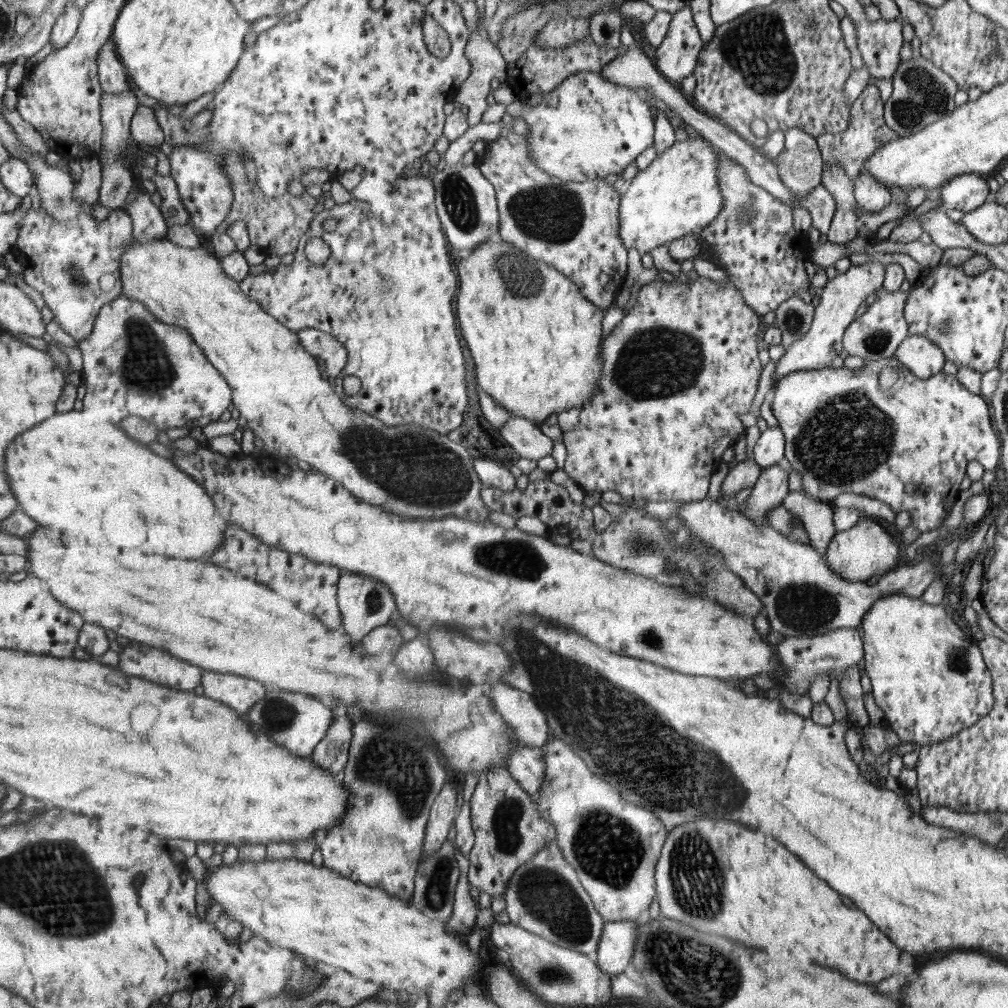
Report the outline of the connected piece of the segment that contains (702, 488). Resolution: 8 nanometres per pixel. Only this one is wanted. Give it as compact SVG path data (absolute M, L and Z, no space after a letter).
M698 276L696 280L684 281L683 279L677 282L654 280L648 284L642 285L640 294L636 298L636 304L629 310L625 311L624 318L614 327L614 329L604 338L604 350L602 350L603 376L598 380L596 388L594 388L594 396L590 398L590 402L586 402L582 406L582 410L579 414L579 422L574 427L574 430L568 431L563 434L563 443L567 448L567 456L563 467L564 472L568 474L572 480L584 490L585 493L592 493L593 491L599 491L601 493L606 490L615 490L619 492L624 501L635 500L635 503L643 504L647 501L665 501L676 500L683 502L692 502L694 500L704 500L706 498L706 492L708 492L708 484L710 484L710 476L712 476L712 470L716 466L716 462L722 458L722 450L726 450L728 446L732 446L732 442L740 436L740 434L746 434L744 428L742 428L742 420L740 420L740 414L746 414L750 404L752 404L754 394L756 394L756 388L758 388L758 378L762 374L762 364L760 364L760 358L758 358L758 316L756 316L755 310L752 310L750 305L746 304L745 298L741 293L740 288L736 287L733 283L724 283L720 281L710 280L710 278L704 278Z

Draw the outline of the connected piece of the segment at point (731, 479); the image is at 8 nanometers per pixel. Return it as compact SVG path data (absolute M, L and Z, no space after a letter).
M744 460L728 471L721 484L720 500L726 500L724 504L734 505L734 495L743 488L752 488L761 473L761 466L754 461Z

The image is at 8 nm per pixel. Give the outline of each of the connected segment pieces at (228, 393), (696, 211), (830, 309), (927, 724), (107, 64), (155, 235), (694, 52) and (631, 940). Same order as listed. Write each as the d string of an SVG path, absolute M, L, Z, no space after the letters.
M123 295L100 310L95 326L92 327L92 334L82 339L78 346L82 352L84 361L82 384L87 388L86 396L83 398L83 408L84 410L93 411L99 418L105 419L106 422L116 424L122 423L128 418L141 417L154 423L158 429L166 430L168 428L187 427L191 430L194 427L200 426L203 428L206 427L208 423L218 421L222 414L224 414L224 410L226 410L232 402L234 390L231 388L231 385L228 384L227 378L224 378L224 376L219 373L219 370L211 364L207 359L207 355L203 352L203 349L195 343L195 339L191 336L191 333L180 326L159 321L154 314L148 311L139 301L131 300Z
M702 136L675 142L663 153L659 153L655 162L650 163L645 170L638 171L638 174L626 183L620 197L619 226L619 238L624 248L628 251L635 249L640 255L645 255L682 236L699 233L706 225L716 220L716 215L720 214L720 209L724 207L724 196L720 190L718 153L720 150Z
M855 261L842 275L828 280L820 294L820 304L814 310L810 329L798 337L798 340L785 347L784 355L778 360L772 374L772 382L778 382L784 376L799 371L821 370L832 365L836 356L842 352L843 336L848 325L854 320L854 314L866 297L883 288L885 267L879 262Z
M886 594L884 598L878 598L870 610L864 614L862 620L862 630L864 630L863 646L865 670L871 680L872 694L878 708L882 709L885 714L885 719L890 723L892 730L898 736L900 741L915 742L919 746L931 745L932 743L940 743L942 740L947 740L970 726L973 726L978 720L992 711L995 702L993 695L993 684L990 671L988 670L982 652L979 646L972 642L960 627L954 623L952 618L947 615L944 606L941 604L926 604L921 597L910 598L904 594Z
M106 41L104 47L100 48L99 81L104 93L120 93L130 90L130 79L117 55L113 41Z
M138 191L134 201L126 209L134 221L134 240L138 243L158 241L168 236L167 222L163 213L151 199L147 191Z
M689 6L682 7L672 15L668 33L656 47L654 64L668 82L680 85L693 74L702 48L692 10Z
M638 920L606 922L597 955L600 969L608 975L624 972L634 954L634 944L638 938Z

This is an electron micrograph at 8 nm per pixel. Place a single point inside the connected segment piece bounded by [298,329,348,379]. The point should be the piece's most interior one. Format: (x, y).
(333, 356)

